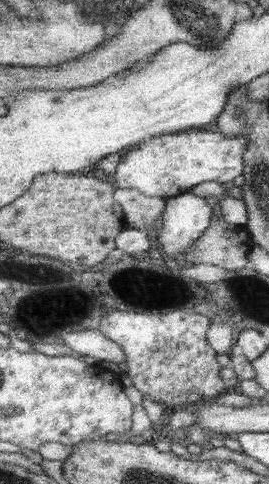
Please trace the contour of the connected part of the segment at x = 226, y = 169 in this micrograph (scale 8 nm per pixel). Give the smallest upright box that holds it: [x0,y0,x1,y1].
[115,130,247,197]

